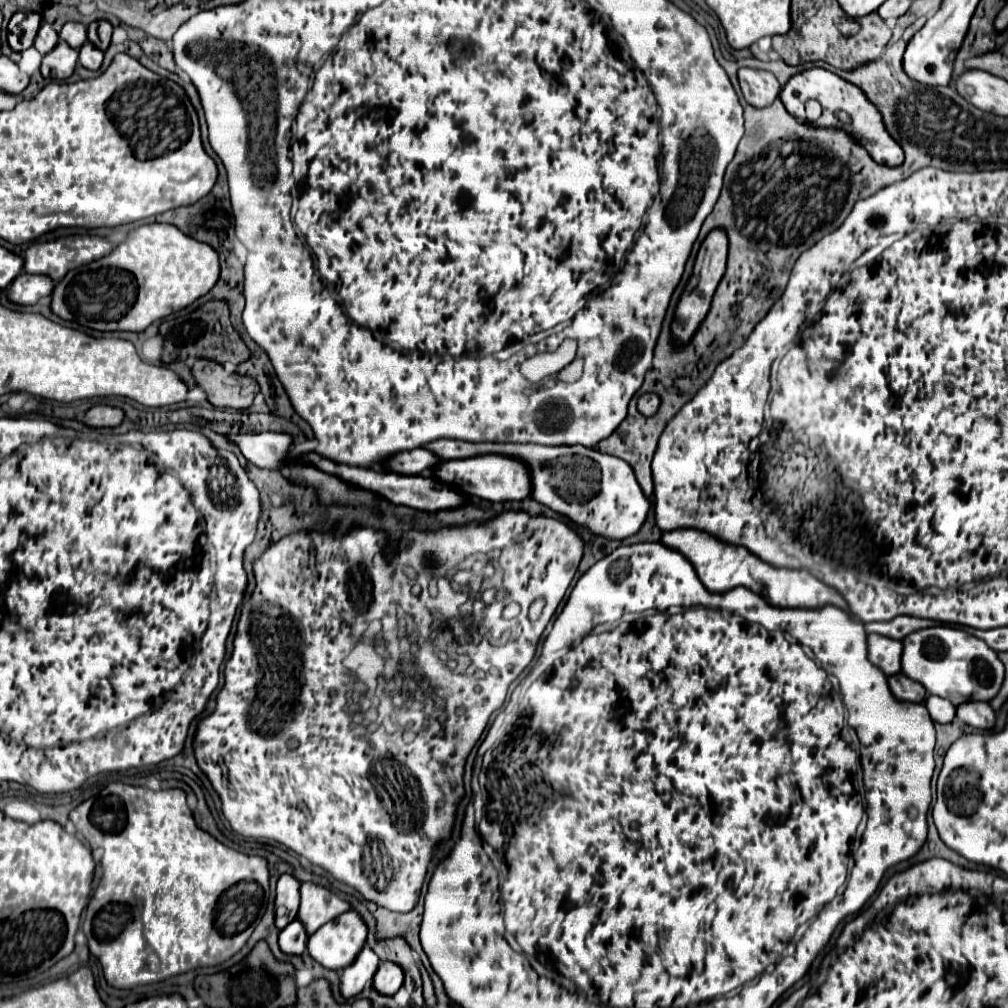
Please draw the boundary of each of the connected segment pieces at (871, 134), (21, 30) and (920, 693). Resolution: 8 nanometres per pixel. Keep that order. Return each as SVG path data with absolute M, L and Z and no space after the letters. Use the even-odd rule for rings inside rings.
M813 67L813 69L805 69L797 75L793 75L781 89L779 99L783 101L785 109L797 117L801 123L805 123L805 101L807 99L817 99L823 107L823 113L819 117L819 127L841 127L847 133L851 133L867 151L869 155L879 163L879 165L887 165L887 167L899 167L905 159L903 149L889 137L889 133L885 131L883 123L881 123L881 115L877 115L877 109L869 103L869 99L865 99L863 91L859 91L859 87L853 87L851 83L843 81L841 77L837 77L835 73L821 69L821 67ZM843 111L851 117L851 123L847 127L841 125L841 121L835 119L835 115Z
M17 11L9 21L9 45L13 51L25 51L33 45L35 35L41 27L43 15L37 11Z
M899 673L899 675L893 675L889 677L889 687L891 687L891 693L901 699L901 701L911 701L911 703L923 703L925 697L927 697L927 691L921 683L909 679L907 675Z

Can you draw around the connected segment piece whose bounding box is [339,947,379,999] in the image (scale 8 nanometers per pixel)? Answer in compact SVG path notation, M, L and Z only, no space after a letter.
M365 947L365 949L357 955L355 963L351 963L351 967L345 967L345 969L343 969L341 983L339 983L341 995L343 995L345 999L357 997L357 995L363 991L365 983L371 981L371 977L375 975L377 967L379 967L379 957L377 957L369 947Z

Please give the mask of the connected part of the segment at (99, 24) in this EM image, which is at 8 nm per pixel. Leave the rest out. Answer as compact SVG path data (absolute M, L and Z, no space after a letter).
M99 19L99 21L93 21L89 27L89 41L99 47L101 51L105 51L111 43L111 33L113 33L113 25L105 19Z

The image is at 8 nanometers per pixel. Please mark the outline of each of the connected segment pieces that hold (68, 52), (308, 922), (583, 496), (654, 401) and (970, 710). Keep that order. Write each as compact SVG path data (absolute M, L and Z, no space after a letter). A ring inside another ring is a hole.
M61 43L43 57L41 75L45 79L67 79L71 77L77 63L77 51L71 49L67 43Z
M303 883L299 893L301 903L297 911L297 921L303 923L307 935L313 935L321 925L333 921L337 915L349 909L349 903L313 883Z
M435 439L427 445L439 459L467 459L475 455L505 455L527 465L531 477L531 499L553 511L569 517L571 521L585 525L595 535L605 535L611 539L625 539L641 529L645 523L649 501L643 495L633 469L605 453L577 445L519 445L519 443L465 443L459 439Z
M647 393L637 401L637 411L643 415L655 415L657 407L659 407L659 399L655 393Z
M965 703L965 707L957 707L957 719L983 731L995 727L995 711L989 703Z

